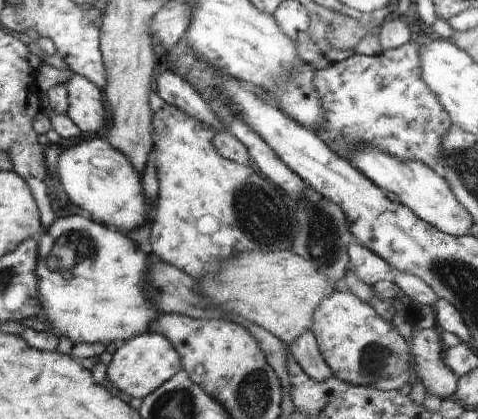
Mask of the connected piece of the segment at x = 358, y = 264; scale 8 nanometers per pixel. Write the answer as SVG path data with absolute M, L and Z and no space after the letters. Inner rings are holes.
M350 244L348 254L351 271L363 283L372 286L379 281L392 281L393 273L390 265L365 246Z

